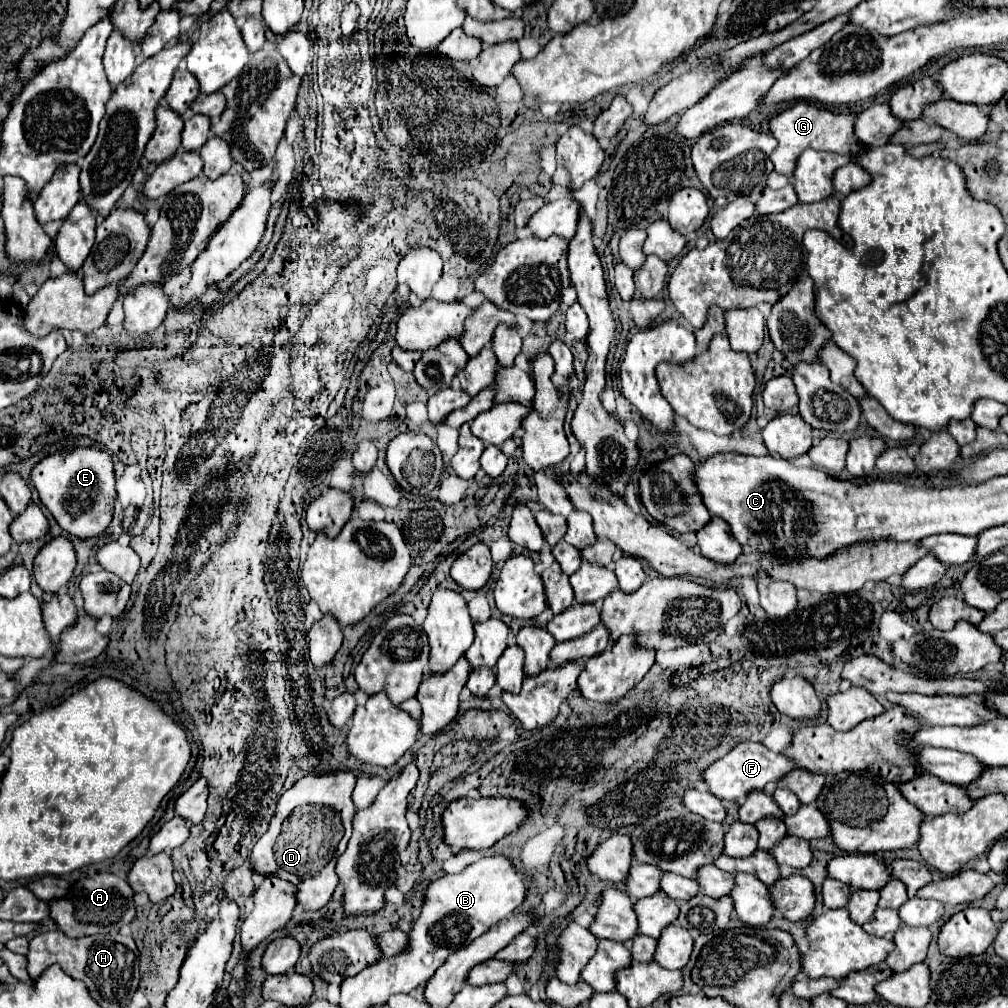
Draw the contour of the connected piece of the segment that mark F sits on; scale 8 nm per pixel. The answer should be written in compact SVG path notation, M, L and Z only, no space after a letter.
M745 741L745 743L739 743L739 747L735 747L731 751L731 755L725 755L723 759L715 761L703 773L703 777L705 777L705 783L709 785L711 793L717 795L719 799L725 799L725 801L741 799L743 801L751 791L763 791L767 783L777 783L779 779L783 779L783 775L787 775L795 767L797 767L797 763L791 761L789 757L785 757L781 753L773 753L767 747L763 747L761 743Z

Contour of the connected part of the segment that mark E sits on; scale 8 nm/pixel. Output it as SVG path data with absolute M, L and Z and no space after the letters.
M73 449L65 455L49 455L39 461L31 473L41 503L51 511L61 529L79 539L101 535L113 517L115 475L111 457L105 451Z

